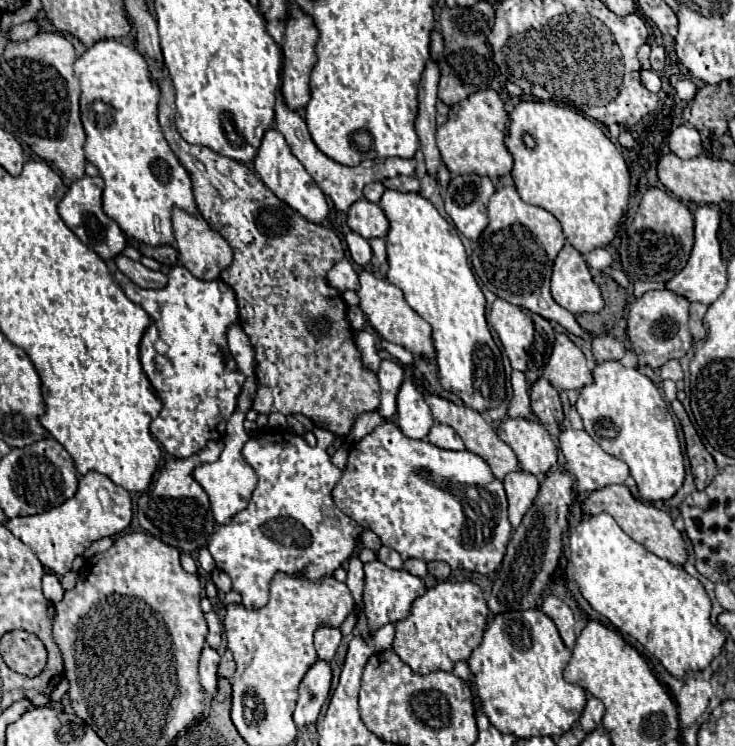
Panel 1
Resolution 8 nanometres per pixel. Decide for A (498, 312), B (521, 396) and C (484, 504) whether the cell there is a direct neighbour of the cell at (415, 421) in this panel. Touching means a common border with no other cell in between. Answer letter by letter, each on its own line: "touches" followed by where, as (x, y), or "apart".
A: apart
B: apart
C: touches (406, 435)

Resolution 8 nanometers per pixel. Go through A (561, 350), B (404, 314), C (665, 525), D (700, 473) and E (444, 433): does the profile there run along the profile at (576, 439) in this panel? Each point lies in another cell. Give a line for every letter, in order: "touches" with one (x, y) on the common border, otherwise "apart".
A: apart
B: apart
C: touches (602, 488)
D: apart
E: apart

